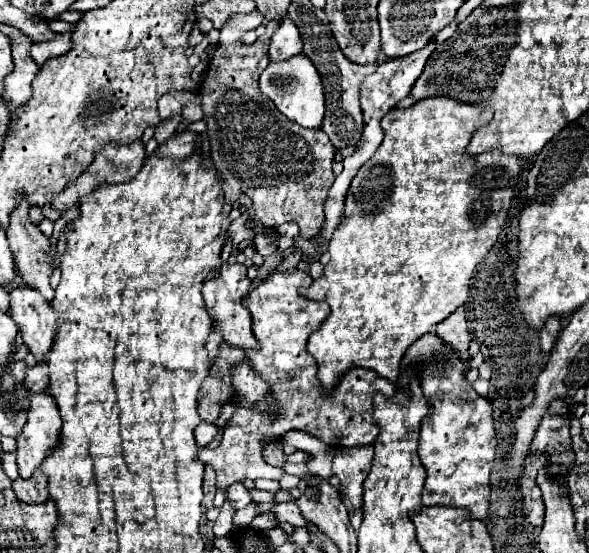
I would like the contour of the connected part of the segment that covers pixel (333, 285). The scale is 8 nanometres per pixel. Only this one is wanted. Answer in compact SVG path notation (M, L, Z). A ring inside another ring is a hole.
M428 97L422 101L416 101L412 107L406 109L396 109L390 111L384 119L382 119L382 127L384 127L384 141L378 147L378 151L368 159L368 163L364 163L364 167L360 167L358 175L352 181L352 187L348 189L348 199L346 199L346 209L344 209L344 223L334 231L332 235L332 243L328 247L330 253L330 263L324 267L324 275L320 279L314 279L314 283L308 289L300 289L300 295L314 299L314 301L326 301L332 309L330 317L318 327L318 331L314 331L310 335L308 341L308 353L316 359L318 363L318 379L322 381L322 387L328 391L336 385L336 381L340 379L340 375L344 371L348 371L350 367L368 367L372 371L376 371L380 377L388 379L388 381L398 381L400 375L400 361L406 353L406 349L420 339L424 333L430 333L434 325L442 323L446 317L450 317L460 305L466 303L468 299L468 291L470 291L470 279L472 273L476 269L476 265L484 259L484 255L492 249L492 245L496 243L504 223L506 223L506 215L508 209L512 207L512 199L516 197L516 189L520 183L520 163L516 155L504 155L500 151L500 171L478 171L476 169L476 155L468 155L466 147L471 141L473 133L479 126L478 117L481 110L470 103L464 103L460 99L452 99L452 97ZM482 173L482 181L474 181L476 175Z

